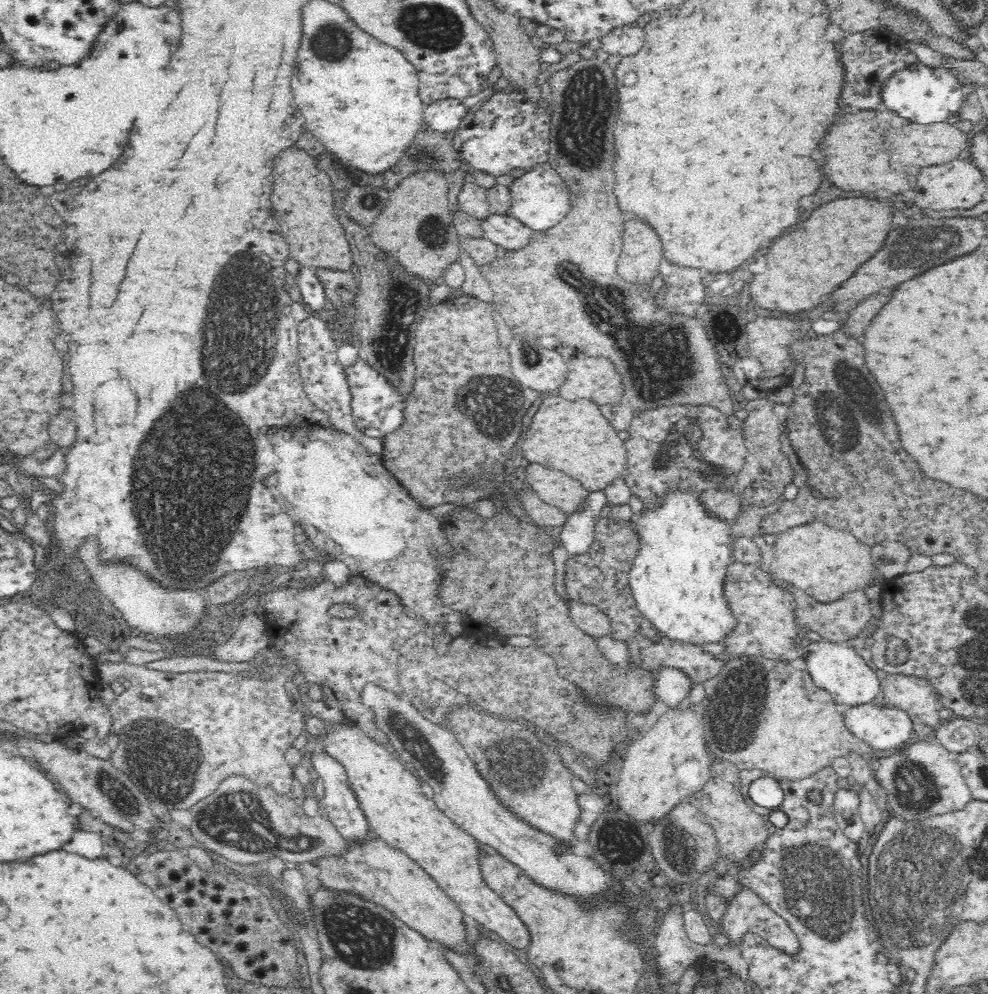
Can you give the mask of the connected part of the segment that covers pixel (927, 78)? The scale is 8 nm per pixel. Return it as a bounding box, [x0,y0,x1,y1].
[882,65,964,124]

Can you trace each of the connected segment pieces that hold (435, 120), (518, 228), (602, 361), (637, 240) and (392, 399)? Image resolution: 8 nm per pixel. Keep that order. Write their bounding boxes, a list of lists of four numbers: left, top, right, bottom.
[[423,98,467,132],[480,213,532,248],[558,354,622,404],[618,218,662,282],[342,357,406,439]]

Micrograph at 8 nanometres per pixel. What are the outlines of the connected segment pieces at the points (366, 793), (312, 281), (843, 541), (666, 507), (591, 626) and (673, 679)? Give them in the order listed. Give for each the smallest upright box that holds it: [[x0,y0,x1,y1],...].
[[321,725,530,954],[296,267,330,314],[770,521,876,604],[628,478,736,643],[566,598,611,638],[654,666,692,706]]

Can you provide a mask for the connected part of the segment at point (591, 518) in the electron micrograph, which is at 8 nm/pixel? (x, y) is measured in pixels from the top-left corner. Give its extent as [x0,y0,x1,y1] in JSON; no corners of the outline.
[558,491,608,554]

